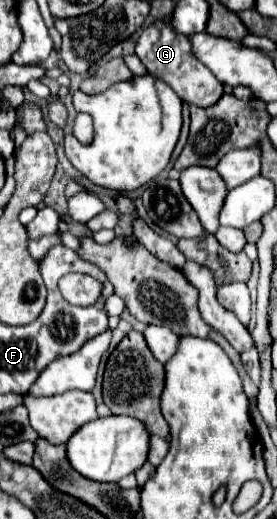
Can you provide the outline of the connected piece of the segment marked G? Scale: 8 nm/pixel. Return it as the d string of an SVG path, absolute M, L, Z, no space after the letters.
M155 20L141 32L135 46L135 54L145 64L149 74L167 82L177 92L177 96L187 104L207 108L223 96L223 84L213 76L213 72L209 72L209 68L205 68L205 64L201 64L193 56L189 36L179 36L179 32L173 32L171 22L167 20Z

